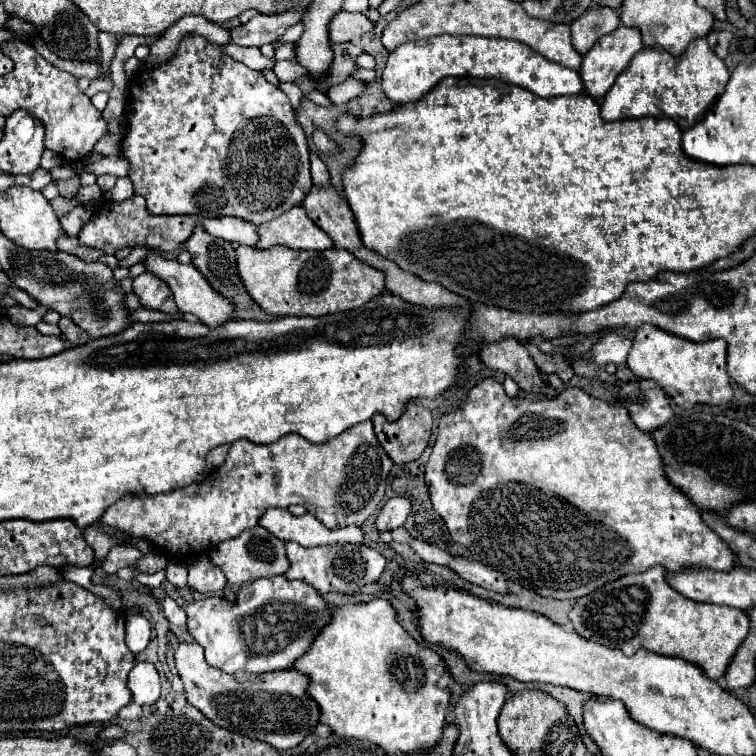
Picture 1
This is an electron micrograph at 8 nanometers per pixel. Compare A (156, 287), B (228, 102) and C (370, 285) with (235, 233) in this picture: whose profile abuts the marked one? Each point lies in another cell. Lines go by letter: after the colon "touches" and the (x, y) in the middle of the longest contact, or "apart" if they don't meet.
A: apart
B: touches (231, 215)
C: touches (248, 245)

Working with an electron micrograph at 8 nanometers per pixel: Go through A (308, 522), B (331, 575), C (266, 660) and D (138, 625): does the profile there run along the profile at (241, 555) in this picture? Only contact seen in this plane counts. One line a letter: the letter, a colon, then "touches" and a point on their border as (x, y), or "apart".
A: touches (271, 533)
B: touches (286, 557)
C: touches (260, 578)
D: apart

